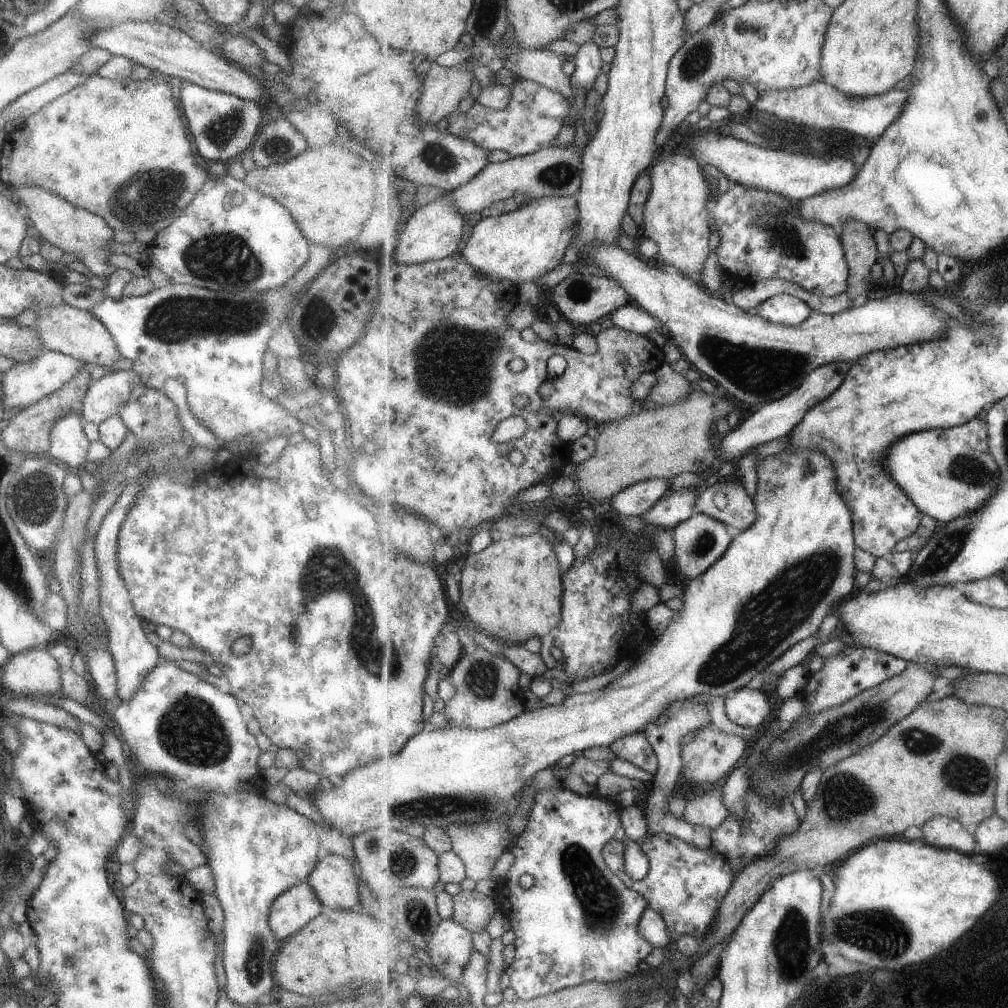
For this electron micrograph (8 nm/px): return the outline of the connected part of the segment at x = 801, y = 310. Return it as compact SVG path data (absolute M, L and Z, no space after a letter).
M777 295L757 307L760 317L784 325L803 324L813 313L811 307L795 295Z

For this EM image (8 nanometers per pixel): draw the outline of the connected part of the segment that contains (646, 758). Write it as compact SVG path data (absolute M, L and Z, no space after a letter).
M639 731L635 734L618 738L611 744L609 749L618 758L627 760L652 775L658 771L658 766L660 765L659 757L646 731Z

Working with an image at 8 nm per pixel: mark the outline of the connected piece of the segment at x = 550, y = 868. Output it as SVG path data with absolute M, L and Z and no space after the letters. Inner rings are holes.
M562 786L558 790L540 789L537 792L527 824L511 844L516 861L494 893L499 910L507 916L510 928L516 934L515 958L506 972L509 986L519 999L528 1001L544 997L587 981L621 983L638 975L641 962L651 959L654 946L644 937L639 926L650 902L610 869L603 854L607 842L620 840L626 844L626 852L621 857L627 874L636 880L649 874L649 857L641 843L627 834L620 811L619 803L611 799L581 796ZM525 874L530 874L535 880L529 888L519 884L519 878Z

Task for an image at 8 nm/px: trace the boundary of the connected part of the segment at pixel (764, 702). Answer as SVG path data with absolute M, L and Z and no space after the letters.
M750 685L727 696L726 709L735 724L757 728L769 720L773 712L772 702L773 698L769 693L753 689L753 685Z

